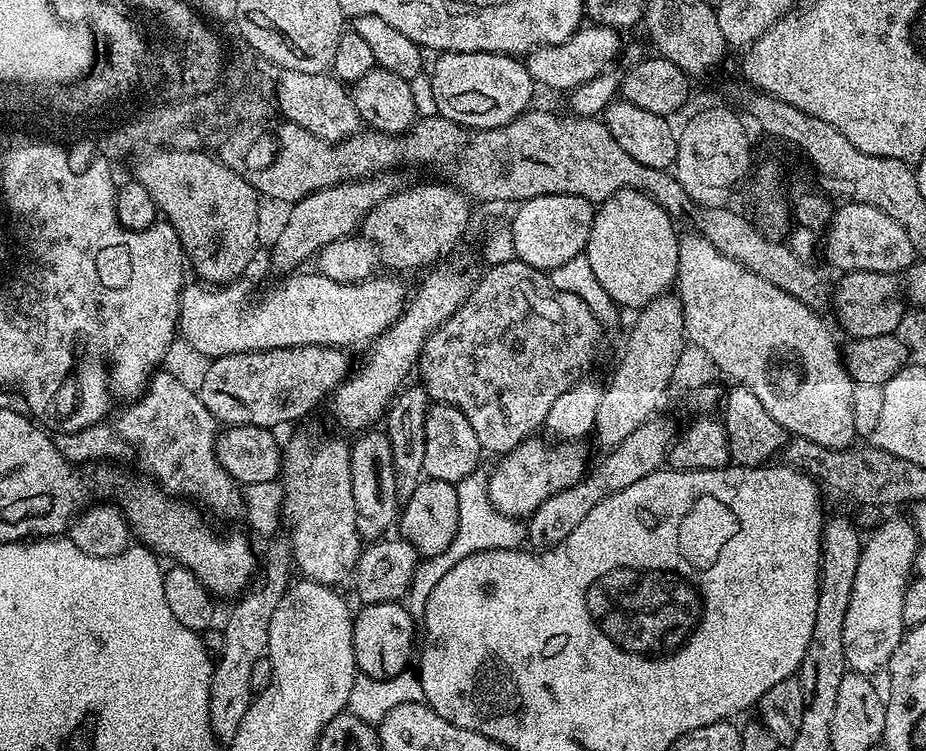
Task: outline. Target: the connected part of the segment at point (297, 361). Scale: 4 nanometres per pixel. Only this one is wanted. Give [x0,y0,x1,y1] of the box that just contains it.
[198,344,350,429]

